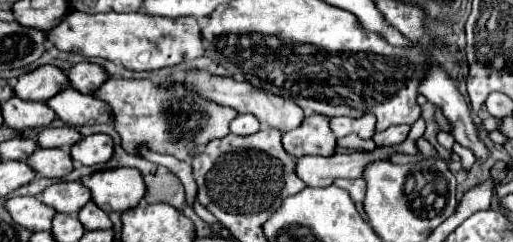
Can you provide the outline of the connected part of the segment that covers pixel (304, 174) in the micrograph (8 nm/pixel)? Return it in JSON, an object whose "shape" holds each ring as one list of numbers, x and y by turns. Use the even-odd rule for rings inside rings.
{"shape":[[419,118,413,126,411,126,411,132,407,136,405,142,401,144,395,144,395,146,377,146,373,152,359,152,359,150,349,150,349,152,337,152,329,158,323,158,323,156,303,156,303,158,297,158,297,176,307,184,307,186,331,186,335,182,335,178,361,178,363,176,363,166,367,166,367,162,375,162,379,158,391,158,393,154,409,154,409,156,415,156,419,154,417,150,417,140,423,136,425,132,425,120]]}

